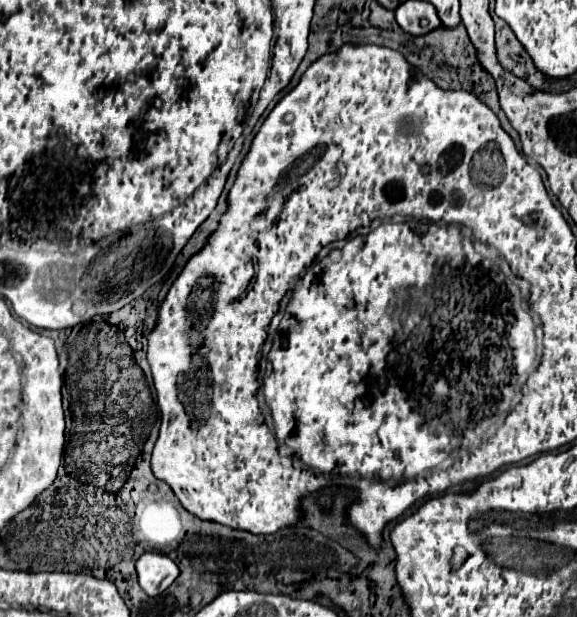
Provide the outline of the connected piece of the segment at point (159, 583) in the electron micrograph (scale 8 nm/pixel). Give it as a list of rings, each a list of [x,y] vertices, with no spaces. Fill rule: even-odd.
[[[144,553],[136,561],[136,571],[138,571],[140,587],[150,597],[156,597],[162,591],[166,591],[180,575],[178,565],[172,559],[158,555],[158,553]]]

